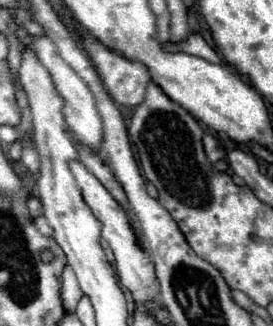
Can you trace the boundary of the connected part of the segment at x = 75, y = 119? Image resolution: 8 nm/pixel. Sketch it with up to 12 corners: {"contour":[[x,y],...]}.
{"contour":[[49,37],[31,51],[63,97],[73,139],[99,151],[101,117],[85,81]]}

